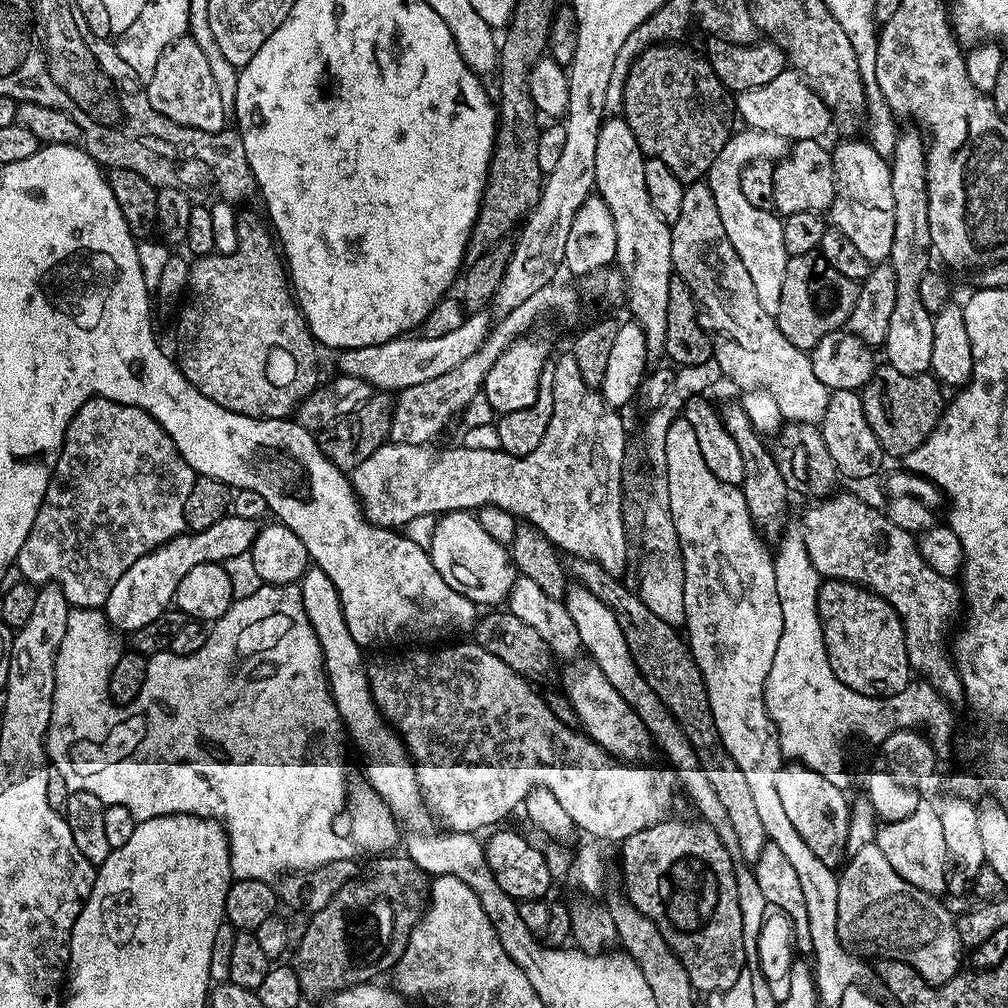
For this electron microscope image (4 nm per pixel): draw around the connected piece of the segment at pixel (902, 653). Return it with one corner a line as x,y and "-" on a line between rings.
825,579
816,599
820,623
824,626
824,645
834,674
850,690
858,690
867,696
893,696
910,683
910,669
906,658
906,638
900,616
880,596
851,584
848,580

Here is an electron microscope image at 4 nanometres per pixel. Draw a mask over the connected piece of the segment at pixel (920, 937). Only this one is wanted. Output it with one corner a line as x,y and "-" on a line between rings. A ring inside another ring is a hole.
874,842
859,845
853,852
856,853
853,856
851,853
843,865
844,873
841,871
838,876
838,938
842,946
861,958
876,956
877,961
906,962
918,970
927,984
950,982
950,978
954,978
962,968
962,945
958,938
954,912
943,904
943,899
918,890
918,886
910,886
910,882
899,876
890,862
886,862
886,854
882,854

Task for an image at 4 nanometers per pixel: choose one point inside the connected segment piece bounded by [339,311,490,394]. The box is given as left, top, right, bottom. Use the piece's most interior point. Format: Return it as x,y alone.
395,365

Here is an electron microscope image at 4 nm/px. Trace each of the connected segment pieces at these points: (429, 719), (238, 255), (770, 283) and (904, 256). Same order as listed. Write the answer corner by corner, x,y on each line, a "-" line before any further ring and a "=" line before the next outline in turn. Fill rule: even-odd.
452,642
447,646
437,647
435,650
429,650
424,646
416,646
411,650
396,650
393,651
396,652
393,656
384,656
381,660
376,660
373,664
371,661
367,665
368,681
370,682
374,702
380,707
380,713
382,713
384,719
395,728
404,745
408,747
408,754
416,766
418,782
424,795
424,801
427,802
433,817
445,829
454,832
480,834
483,828
489,827
488,829
491,829
496,826
491,826
491,824
506,819
515,808
519,809
523,805
524,799
536,788
550,790
550,794
554,794
554,798
558,798
562,810
566,810
566,814
570,814
573,825
579,831
581,828
585,832
584,836
588,838
596,836
613,842
623,842
626,838
630,838
630,834
638,834
638,830
646,830
650,826
654,826
671,813
668,811
672,808
672,784
674,786
672,776
668,777
664,772
655,772
654,769
648,768
652,766
633,766
617,760
615,756
609,756
594,741
589,740
577,729
567,728
557,720
544,701
543,695
539,691
536,693
532,689
535,687
523,676
518,675
514,670
510,670
510,666
506,666
506,662
502,662
502,658
494,658
494,654
490,654
490,650
486,650
481,644
475,642
469,642
469,644
456,643
460,642
=
252,212
243,213
236,221
238,246
233,252
197,256
191,261
186,303
180,316
178,363
185,378
218,406
259,420
283,420
299,409
300,402
317,388
322,377
316,365
316,339
296,303
277,241
269,225
261,220
=
745,127
743,131
733,131
729,135
726,146
722,146
718,158
714,158
708,168
706,183
709,188
716,190
714,202
718,206
722,226
726,226
726,238
730,238
730,246
734,246
738,258
742,258
742,266
746,266
746,274
750,274
750,282
754,282
754,294
758,294
762,310
775,317
778,302
782,302
782,281
786,279
789,257
786,242
782,242
784,221
775,211
750,206
750,202
746,202
746,194
742,194
740,175
752,160
779,160
787,154
790,144
778,134
751,127
=
901,131
896,139
896,148
890,159
893,165
899,164
899,168
892,174
892,189
894,190
894,242
890,246
888,260
892,265
896,281
898,282
898,295
894,298
894,311
890,313
890,331
886,333
886,338
882,345
882,351
886,355
886,363
894,370
902,370
902,374
911,376
923,376
932,367
930,354
934,351
934,322
933,313
922,306
922,298
918,295
918,286
922,282
922,274
929,271
931,260
934,260
934,249
930,238
930,210
928,209
928,166
923,157
916,159
912,164
912,152
908,146
912,146
916,151
923,153
926,148
926,140
923,135
916,132
-
913,172
916,180
908,180
908,175

